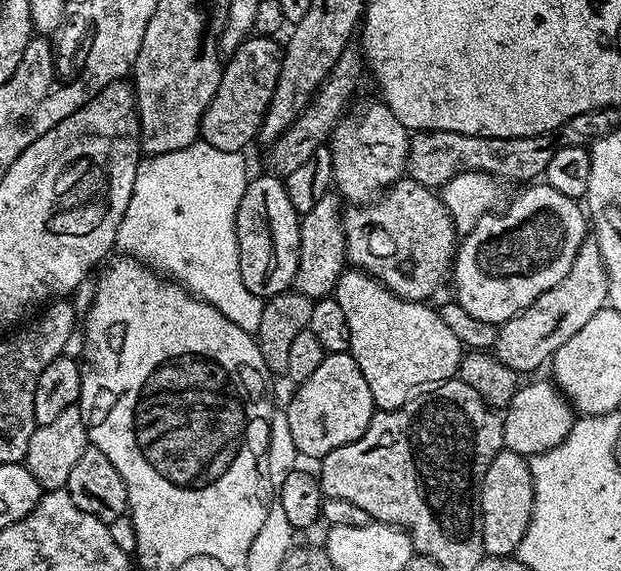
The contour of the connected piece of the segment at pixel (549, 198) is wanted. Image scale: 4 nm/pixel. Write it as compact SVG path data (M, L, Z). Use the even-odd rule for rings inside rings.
M533 182L522 188L525 189L509 205L487 212L471 231L464 233L451 273L452 287L457 287L456 304L482 322L498 326L529 308L539 294L547 294L547 290L559 286L571 274L571 266L587 239L587 212L578 201L559 194L559 190L544 182Z

